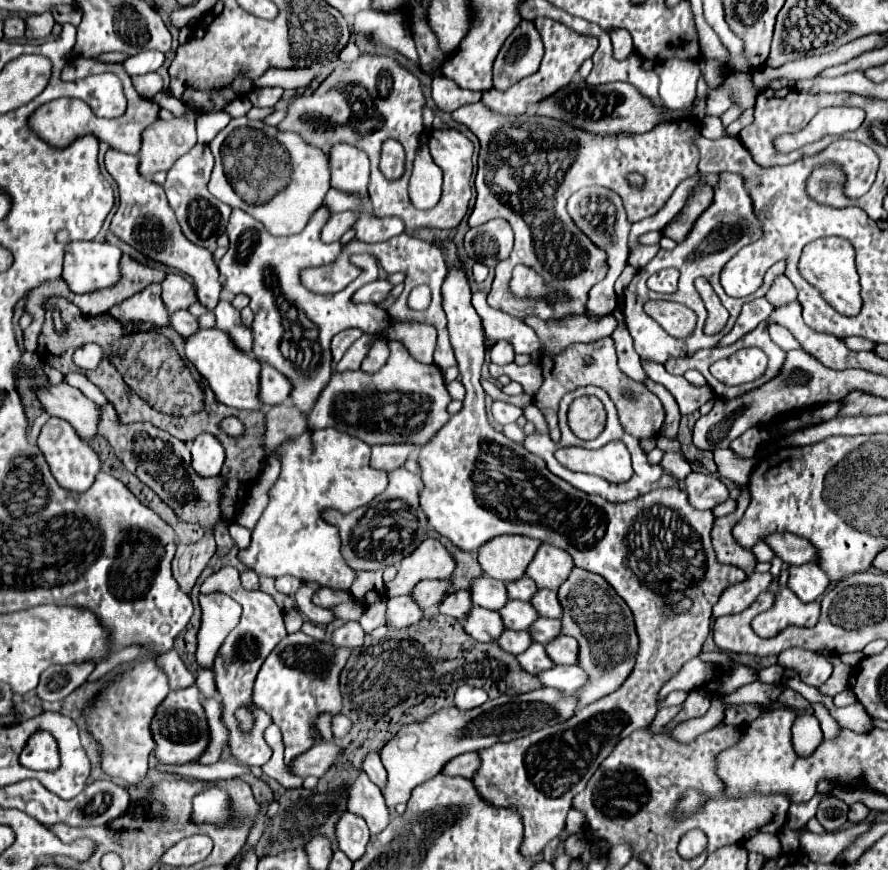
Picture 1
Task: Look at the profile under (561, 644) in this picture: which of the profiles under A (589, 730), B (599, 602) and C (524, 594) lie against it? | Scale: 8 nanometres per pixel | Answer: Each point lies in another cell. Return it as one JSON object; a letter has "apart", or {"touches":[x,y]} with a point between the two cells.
{"A":"apart","B":{"touches":[578,644]},"C":"apart"}

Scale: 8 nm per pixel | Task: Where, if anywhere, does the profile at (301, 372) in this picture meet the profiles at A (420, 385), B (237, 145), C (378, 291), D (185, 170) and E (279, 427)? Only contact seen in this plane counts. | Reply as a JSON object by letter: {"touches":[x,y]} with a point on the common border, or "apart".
{"A":{"touches":[321,391]},"B":{"touches":[266,228]},"C":{"touches":[361,288]},"D":{"touches":[228,220]},"E":{"touches":[298,408]}}

